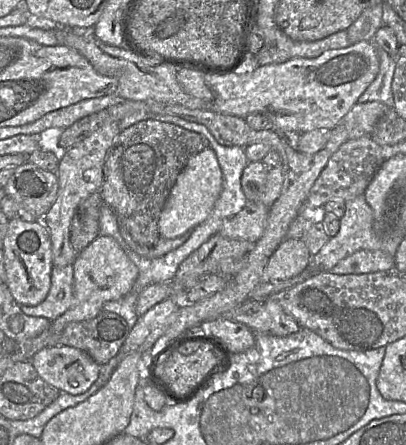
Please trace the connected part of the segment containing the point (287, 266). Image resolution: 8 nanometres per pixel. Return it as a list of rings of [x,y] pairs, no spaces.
[[[284,238],[270,256],[265,280],[283,281],[302,273],[310,263],[310,251],[302,239]]]

